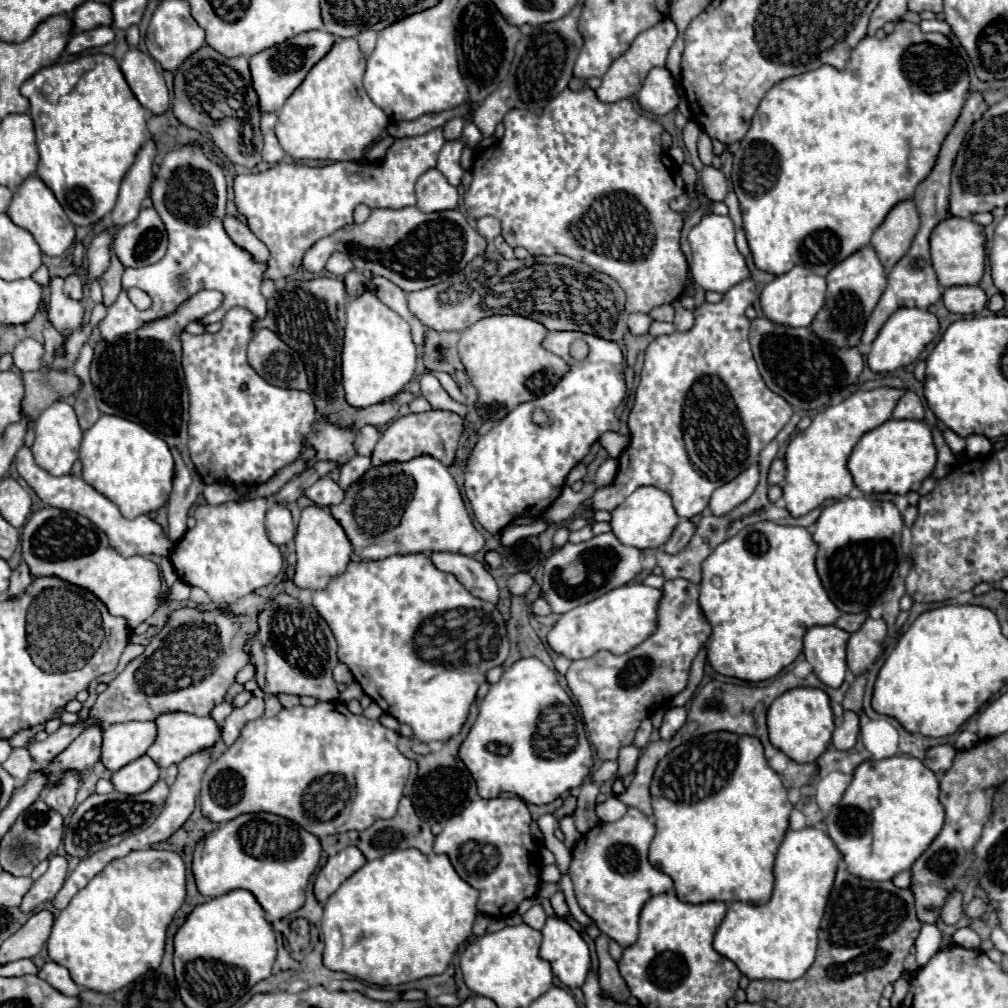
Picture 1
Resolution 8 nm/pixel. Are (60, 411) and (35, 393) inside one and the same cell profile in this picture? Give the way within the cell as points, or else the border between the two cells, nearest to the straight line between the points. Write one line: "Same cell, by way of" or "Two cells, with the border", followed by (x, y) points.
Two cells, with the border (31, 448), (35, 439), (35, 420), (40, 416), (40, 413), (45, 408), (56, 403), (56, 401), (68, 400)

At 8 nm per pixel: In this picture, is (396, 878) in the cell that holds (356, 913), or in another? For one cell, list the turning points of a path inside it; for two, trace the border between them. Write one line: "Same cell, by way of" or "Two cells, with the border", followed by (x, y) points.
Same cell, by way of (382, 905)

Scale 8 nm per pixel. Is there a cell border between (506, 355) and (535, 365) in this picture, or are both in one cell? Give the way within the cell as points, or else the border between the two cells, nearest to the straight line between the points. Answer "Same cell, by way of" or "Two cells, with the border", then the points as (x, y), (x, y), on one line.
Same cell, by way of (524, 353)

